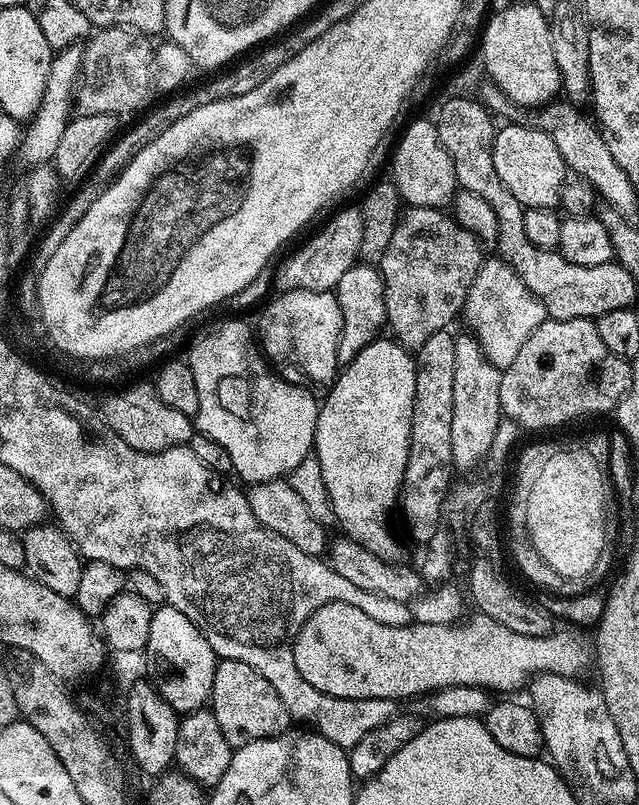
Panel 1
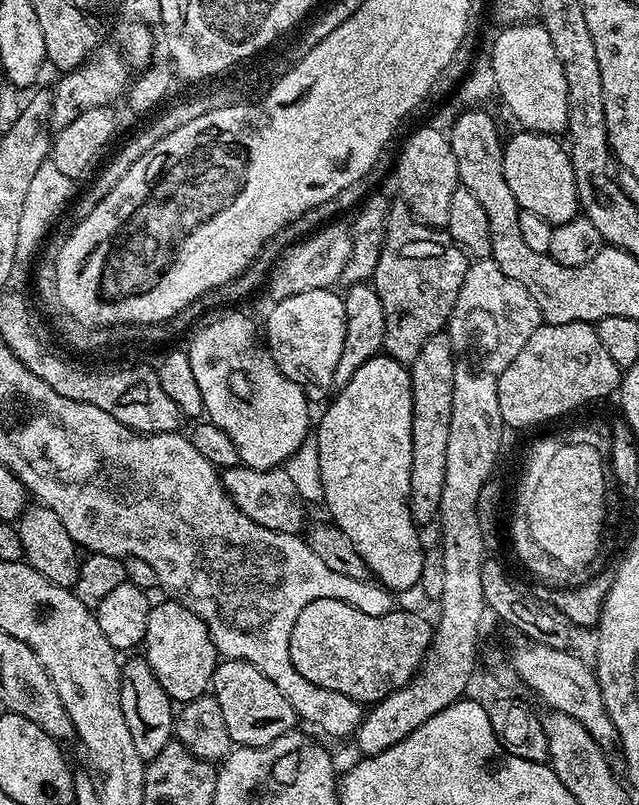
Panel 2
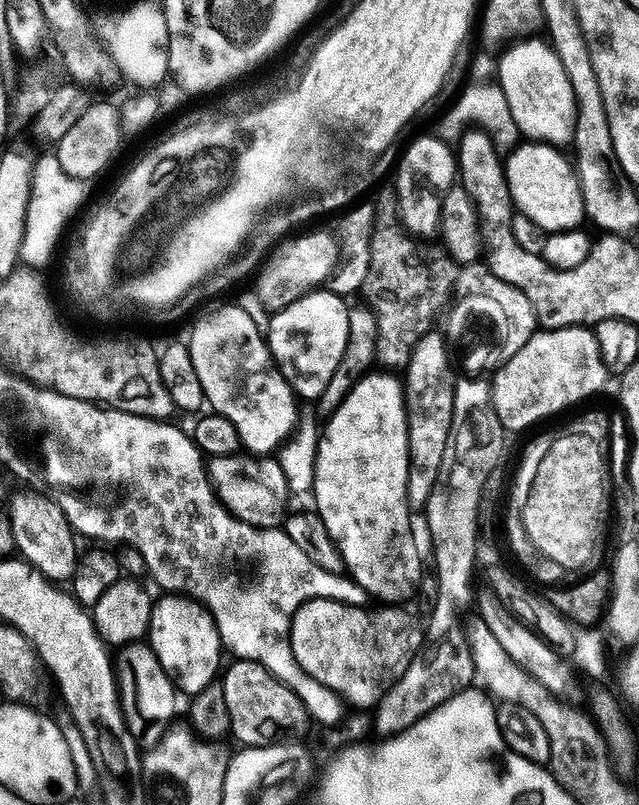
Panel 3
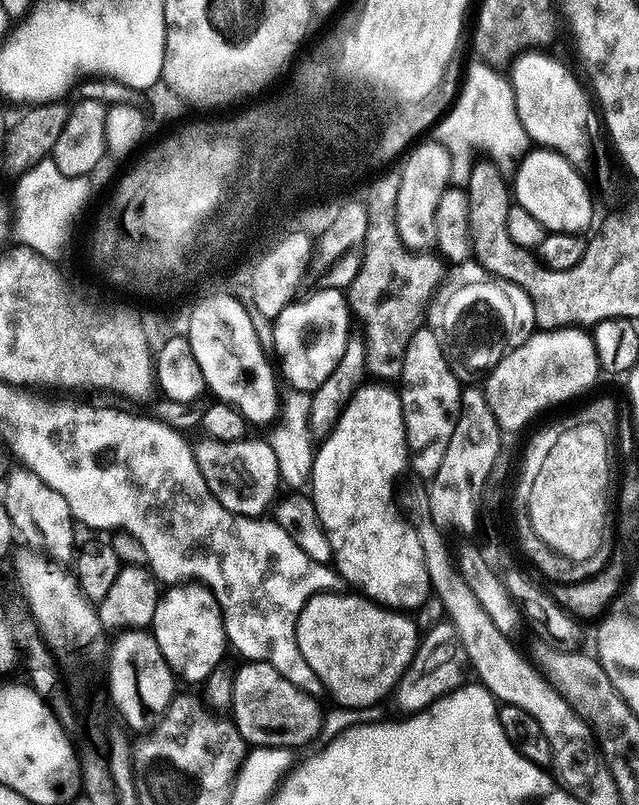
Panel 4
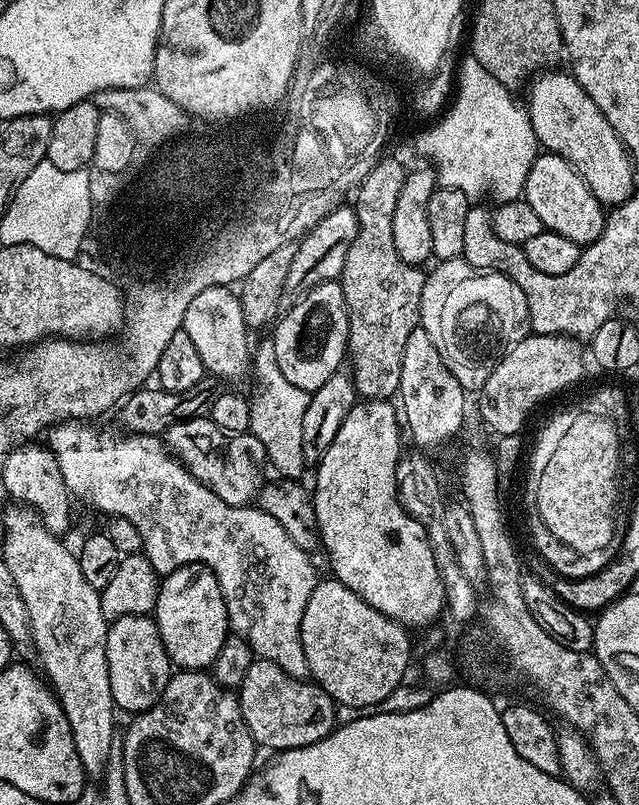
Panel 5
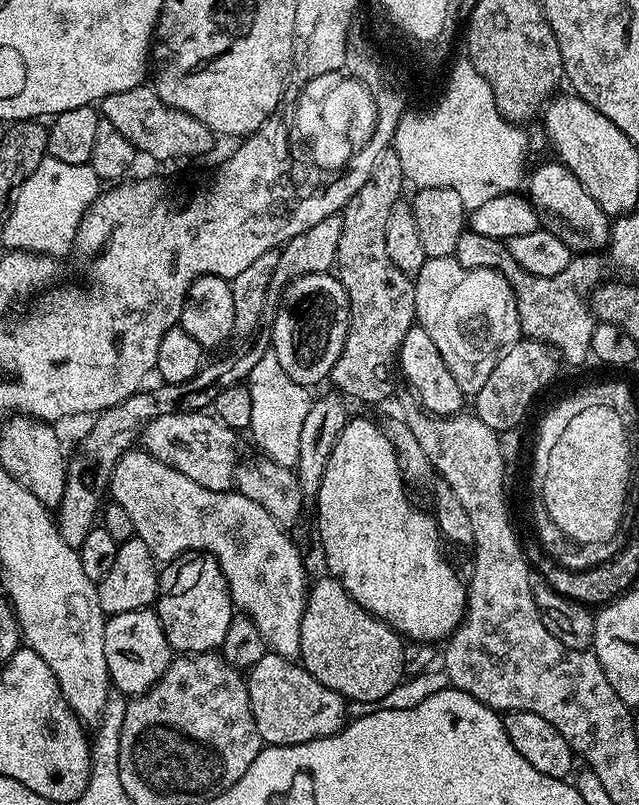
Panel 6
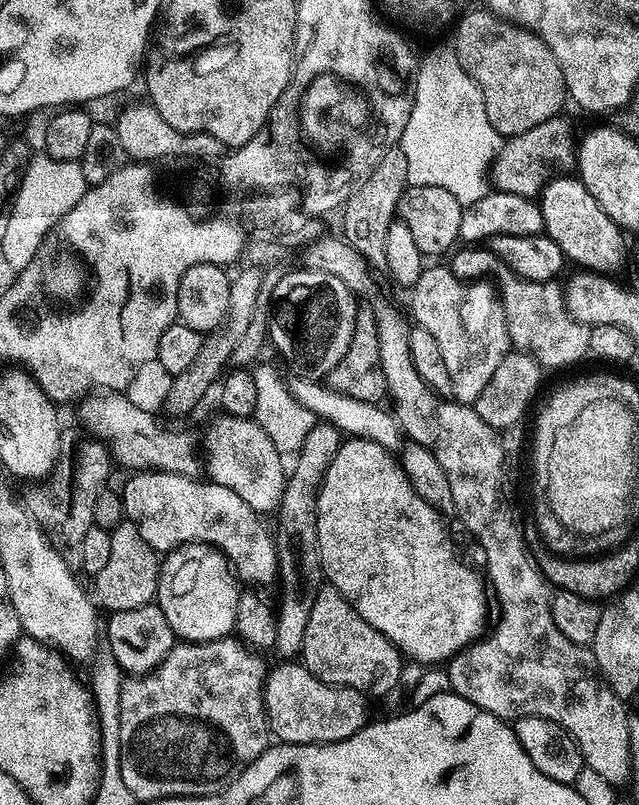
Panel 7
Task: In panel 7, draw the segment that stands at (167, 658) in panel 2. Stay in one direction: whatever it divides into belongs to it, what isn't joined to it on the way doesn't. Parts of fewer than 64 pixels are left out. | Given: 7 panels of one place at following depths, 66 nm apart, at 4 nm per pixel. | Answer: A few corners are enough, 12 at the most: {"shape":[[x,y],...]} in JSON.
{"shape":[[211,544],[161,559],[154,602],[181,641],[233,635],[241,591]]}

